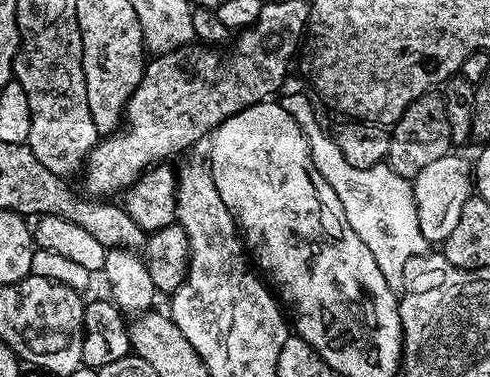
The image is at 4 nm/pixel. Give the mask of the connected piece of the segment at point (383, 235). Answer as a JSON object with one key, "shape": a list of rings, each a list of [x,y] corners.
{"shape":[[[310,130],[308,141],[314,166],[337,192],[345,208],[346,221],[373,253],[390,289],[396,295],[402,293],[405,264],[429,249],[429,243],[421,233],[421,223],[417,223],[414,184],[408,178],[397,175],[385,163],[371,168],[355,167],[345,158],[344,152],[329,133]]]}

